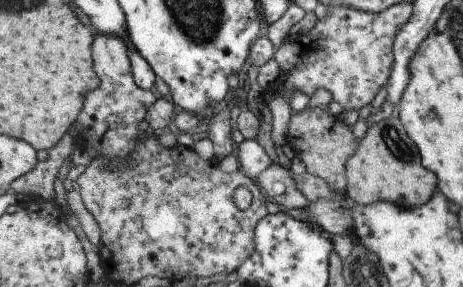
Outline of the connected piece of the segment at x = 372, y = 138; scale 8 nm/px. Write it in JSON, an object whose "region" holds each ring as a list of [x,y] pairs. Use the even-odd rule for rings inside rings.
{"region":[[[397,113],[391,114],[388,118],[379,120],[371,124],[365,131],[364,136],[359,140],[356,149],[351,156],[345,161],[345,190],[347,200],[355,201],[357,204],[366,205],[374,200],[384,200],[395,203],[400,207],[413,208],[413,206],[421,206],[425,204],[425,200],[429,200],[437,178],[433,176],[433,172],[425,170],[419,164],[420,154],[415,143],[407,136]]]}

